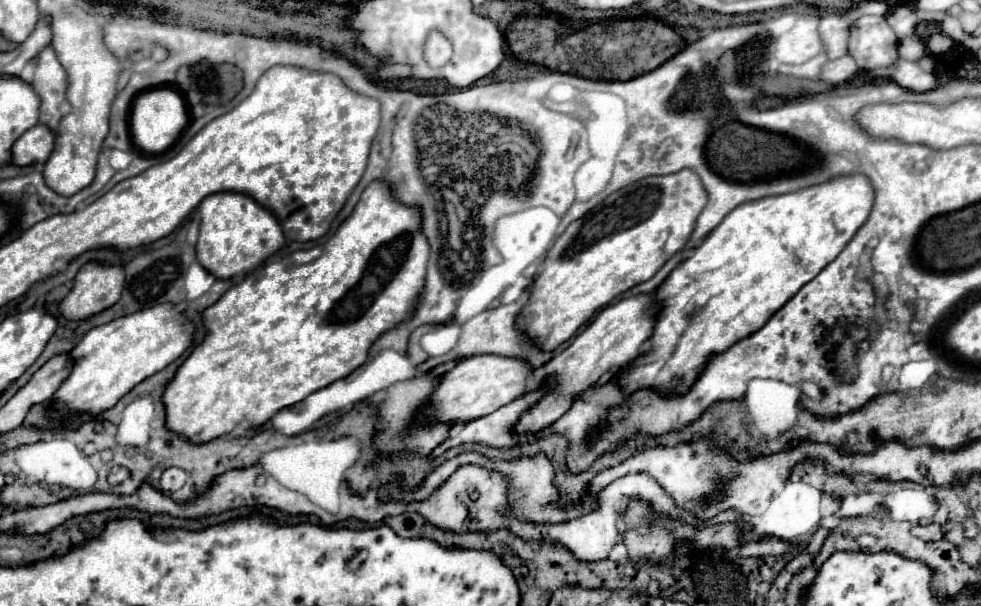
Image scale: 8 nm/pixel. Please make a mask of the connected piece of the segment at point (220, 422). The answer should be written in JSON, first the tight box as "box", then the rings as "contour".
{"box":[163,180,431,442],"contour":[[[373,180],[363,190],[361,200],[353,208],[353,214],[347,220],[343,220],[343,224],[337,228],[337,232],[327,242],[323,242],[315,248],[309,248],[309,250],[291,252],[287,258],[281,258],[281,260],[273,260],[267,266],[255,270],[253,276],[247,276],[243,282],[229,288],[217,304],[213,304],[211,308],[205,310],[203,320],[205,320],[205,326],[207,326],[207,336],[199,346],[193,348],[191,356],[177,370],[175,378],[169,382],[169,386],[163,394],[163,404],[165,404],[165,412],[167,412],[167,426],[171,430],[175,430],[177,434],[181,434],[185,438],[191,438],[191,442],[209,442],[211,438],[219,438],[219,434],[229,434],[243,420],[249,420],[255,428],[259,428],[265,422],[269,422],[269,418],[275,412],[279,412],[281,408],[287,408],[287,406],[293,406],[293,404],[301,402],[303,398],[307,398],[315,390],[321,390],[321,388],[329,386],[331,382],[335,382],[339,378],[345,378],[355,368],[363,366],[365,360],[367,360],[371,344],[375,340],[379,340],[381,334],[385,334],[387,330],[395,328],[401,322],[411,320],[413,312],[417,310],[417,306],[421,302],[421,294],[425,290],[427,260],[429,260],[429,254],[431,254],[431,246],[429,246],[427,236],[423,234],[421,224],[423,224],[421,206],[409,206],[409,204],[399,202],[395,198],[393,188],[391,188],[389,182]]]}

